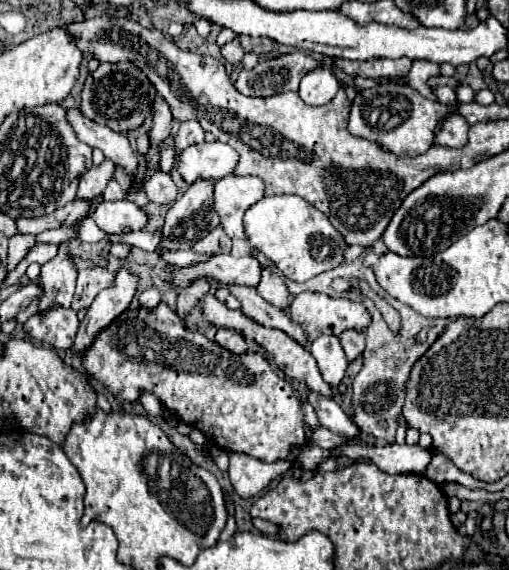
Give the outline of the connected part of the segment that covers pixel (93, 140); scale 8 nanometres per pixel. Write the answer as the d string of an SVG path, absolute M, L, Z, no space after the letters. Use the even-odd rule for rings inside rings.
M67 110L67 118L81 142L89 144L91 148L99 148L105 154L105 158L119 164L131 180L137 178L139 156L131 148L125 134L113 132L97 122L89 122L89 118L85 118L79 110Z

